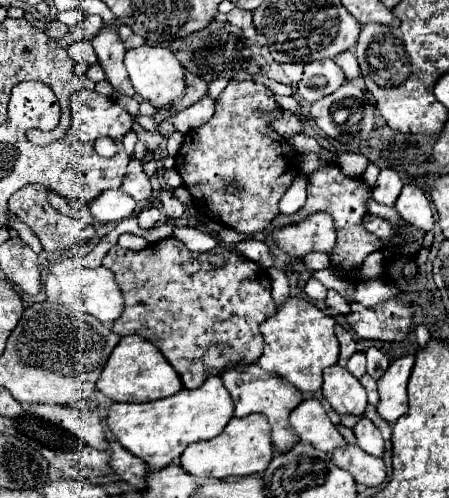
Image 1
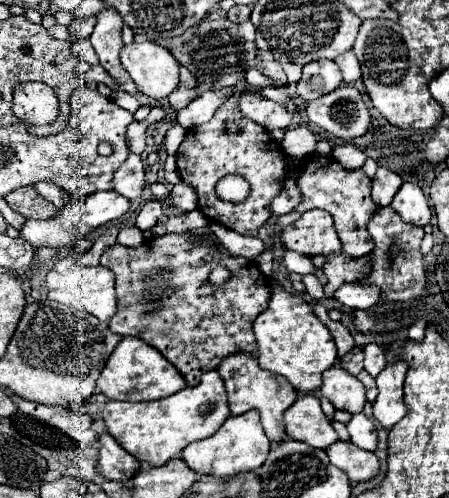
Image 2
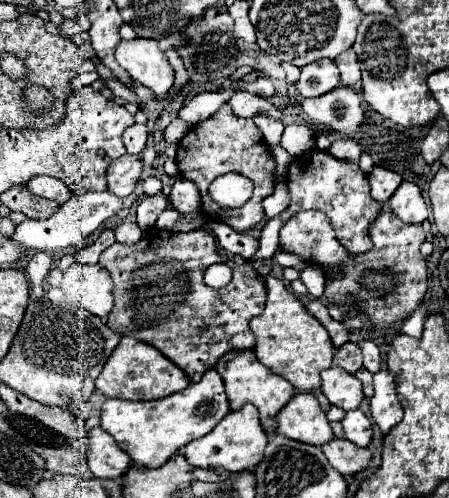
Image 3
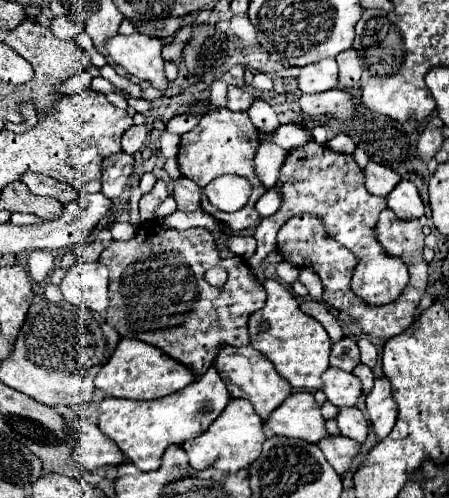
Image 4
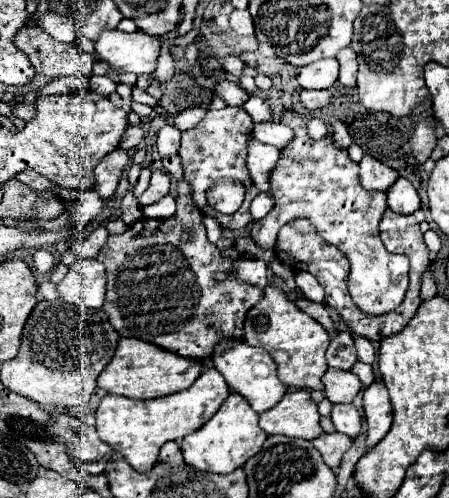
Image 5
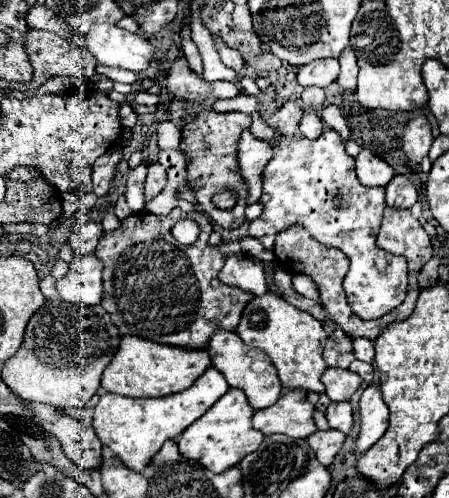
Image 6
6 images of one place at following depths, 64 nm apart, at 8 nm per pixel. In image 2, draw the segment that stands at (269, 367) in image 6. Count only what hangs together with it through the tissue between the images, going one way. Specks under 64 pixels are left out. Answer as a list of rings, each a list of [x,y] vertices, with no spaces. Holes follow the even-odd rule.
[[[244,352],[226,356],[220,362],[218,372],[220,372],[220,376],[222,376],[224,384],[226,384],[230,412],[236,416],[236,414],[244,414],[250,408],[256,408],[260,412],[260,420],[262,420],[262,426],[264,426],[266,436],[270,438],[270,442],[284,440],[282,414],[296,400],[296,390],[292,388],[292,384],[286,378],[282,378],[282,376],[276,376],[276,374],[272,374],[268,370],[262,370],[258,360],[254,356],[250,356],[250,354],[244,354]]]

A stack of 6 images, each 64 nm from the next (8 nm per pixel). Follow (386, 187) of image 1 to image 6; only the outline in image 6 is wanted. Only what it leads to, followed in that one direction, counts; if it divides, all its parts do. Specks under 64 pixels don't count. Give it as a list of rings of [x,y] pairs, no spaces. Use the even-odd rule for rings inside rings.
[[[362,150],[356,156],[356,176],[364,186],[386,186],[392,180],[394,170],[374,152]]]

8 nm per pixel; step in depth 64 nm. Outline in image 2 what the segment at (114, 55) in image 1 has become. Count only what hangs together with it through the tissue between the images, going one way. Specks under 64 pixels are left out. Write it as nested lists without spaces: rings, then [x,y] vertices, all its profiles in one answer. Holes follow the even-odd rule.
[[[104,6],[96,14],[96,26],[94,26],[90,40],[100,58],[100,66],[122,86],[124,92],[136,94],[138,92],[136,84],[132,84],[132,78],[122,68],[120,58],[118,58],[118,52],[122,48],[122,38],[120,38],[122,26],[124,26],[124,22],[122,22],[120,14],[112,6]]]

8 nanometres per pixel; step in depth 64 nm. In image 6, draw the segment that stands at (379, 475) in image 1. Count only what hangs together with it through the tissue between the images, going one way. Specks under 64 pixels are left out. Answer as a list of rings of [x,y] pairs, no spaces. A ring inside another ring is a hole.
[[[316,430],[306,440],[308,440],[310,448],[314,450],[318,462],[324,466],[330,466],[336,452],[340,450],[344,438],[346,438],[346,434],[340,430]]]

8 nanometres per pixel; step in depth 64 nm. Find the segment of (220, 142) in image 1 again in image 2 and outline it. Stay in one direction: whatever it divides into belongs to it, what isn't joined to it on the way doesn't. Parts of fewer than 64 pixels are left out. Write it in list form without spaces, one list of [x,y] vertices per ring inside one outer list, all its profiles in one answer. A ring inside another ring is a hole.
[[[232,96],[216,110],[210,122],[188,130],[176,152],[176,166],[180,178],[198,192],[198,210],[208,220],[220,222],[238,234],[250,234],[272,216],[268,202],[282,190],[286,176],[286,154],[270,138],[264,126],[240,116],[236,96]],[[226,174],[238,174],[250,182],[250,196],[244,202],[230,204],[216,198],[214,184]]]

